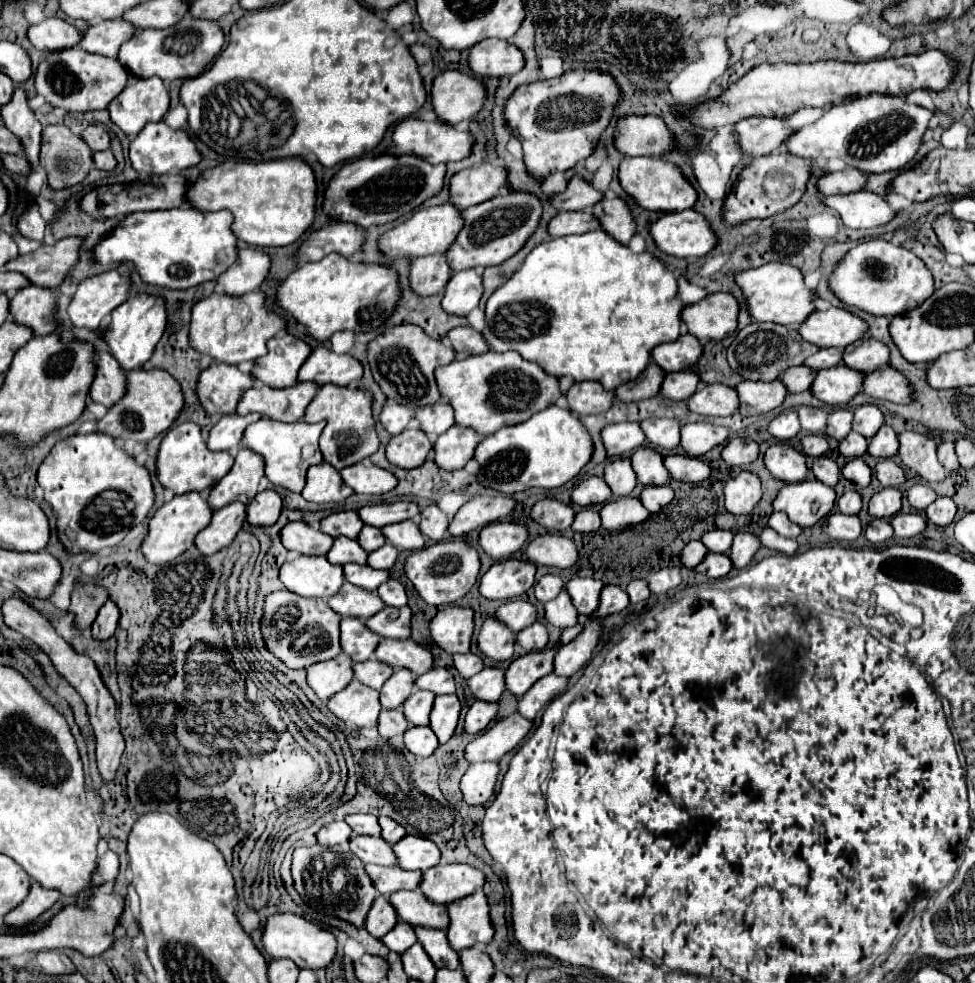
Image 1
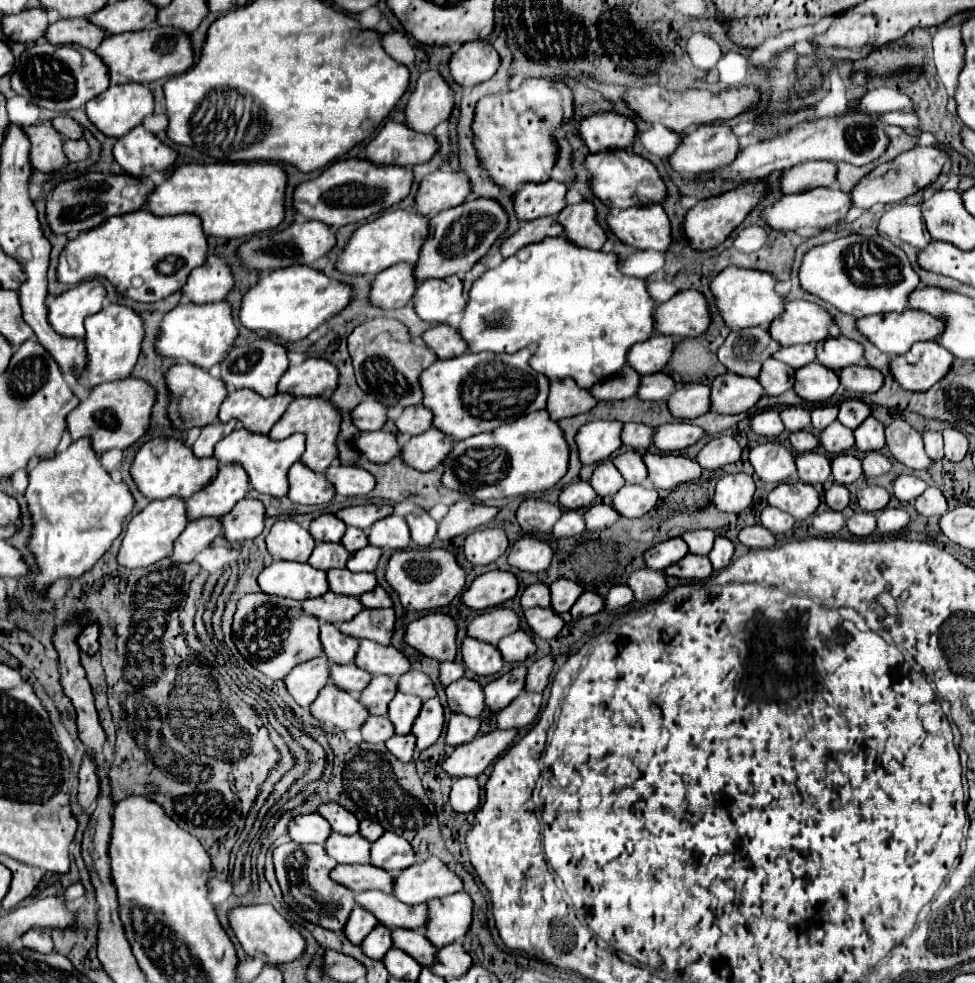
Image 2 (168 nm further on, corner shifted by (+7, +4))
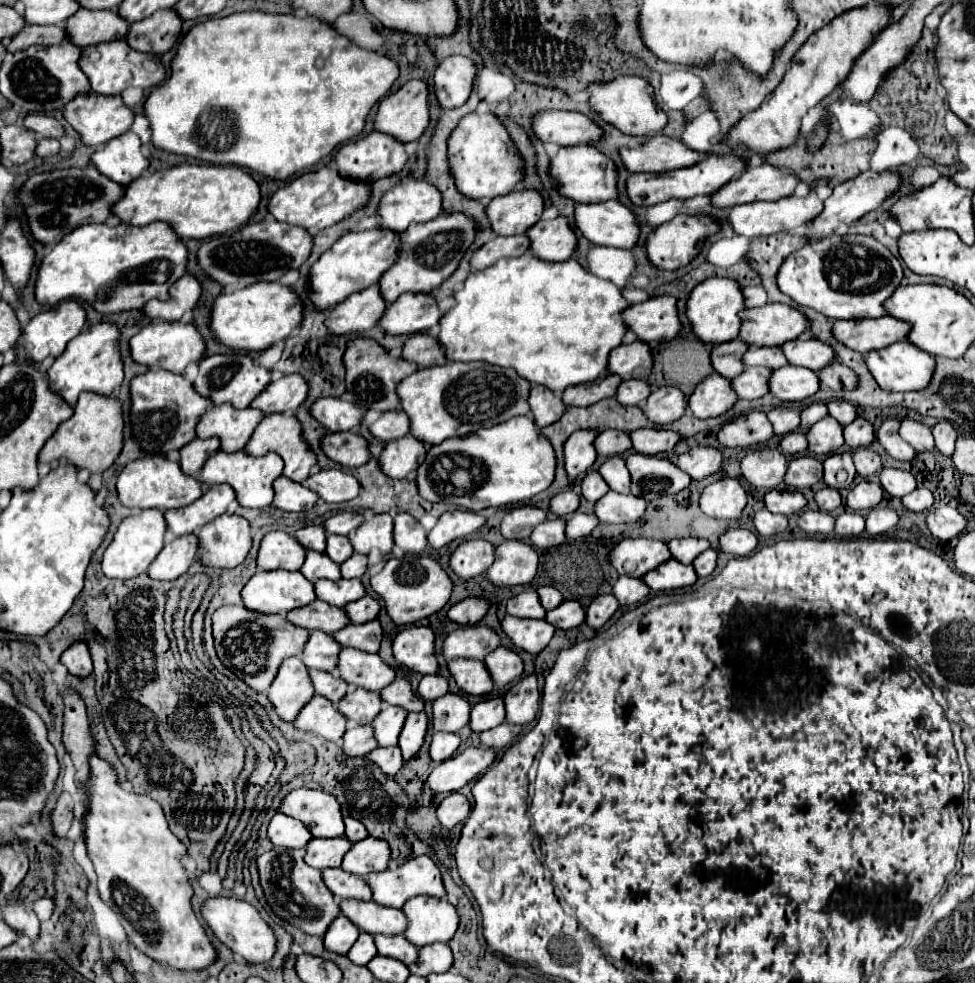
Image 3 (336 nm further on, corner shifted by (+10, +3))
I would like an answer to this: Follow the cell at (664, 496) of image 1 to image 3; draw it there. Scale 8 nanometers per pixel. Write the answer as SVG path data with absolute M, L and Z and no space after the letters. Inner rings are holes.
M607 492L595 504L597 518L607 524L623 524L623 522L637 522L647 508L647 502L641 496L621 494L621 492Z

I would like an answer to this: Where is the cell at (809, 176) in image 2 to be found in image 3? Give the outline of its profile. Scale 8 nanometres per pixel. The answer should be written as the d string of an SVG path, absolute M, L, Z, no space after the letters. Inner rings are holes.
M773 164L749 166L745 174L741 174L735 182L729 182L721 190L711 196L715 206L735 206L749 204L761 200L779 200L791 196L799 184L799 176L795 172L783 172Z

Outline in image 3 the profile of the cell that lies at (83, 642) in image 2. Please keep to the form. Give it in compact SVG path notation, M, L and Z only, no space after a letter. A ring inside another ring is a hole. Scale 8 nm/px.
M81 640L73 642L73 646L69 646L63 652L61 662L69 668L71 674L77 674L77 676L89 676L93 672L89 646L87 646L87 642L81 642Z

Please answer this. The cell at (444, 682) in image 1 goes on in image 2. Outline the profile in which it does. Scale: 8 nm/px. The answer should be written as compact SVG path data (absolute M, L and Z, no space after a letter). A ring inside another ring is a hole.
M408 671L398 679L398 691L400 693L410 693L420 697L422 701L428 701L432 697L436 697L436 689L430 683L430 679L422 673L422 671Z

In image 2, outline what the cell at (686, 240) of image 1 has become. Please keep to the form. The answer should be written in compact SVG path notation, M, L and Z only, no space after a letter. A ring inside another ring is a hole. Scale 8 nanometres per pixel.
M658 203L612 211L606 223L614 237L634 249L666 251L670 247L670 221Z

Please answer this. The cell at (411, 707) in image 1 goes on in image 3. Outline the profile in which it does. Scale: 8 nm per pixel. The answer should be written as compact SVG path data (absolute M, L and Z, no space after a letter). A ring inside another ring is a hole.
M391 704L383 706L381 714L373 720L373 730L379 746L395 746L399 742L399 734L407 714L409 712L401 706L391 706Z

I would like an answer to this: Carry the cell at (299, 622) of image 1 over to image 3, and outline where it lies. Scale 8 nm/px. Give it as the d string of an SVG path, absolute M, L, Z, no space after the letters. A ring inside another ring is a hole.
M221 606L213 614L213 638L217 656L223 664L245 680L253 690L265 692L273 684L279 666L285 658L301 656L309 630L295 626L287 620L287 614L261 614L241 606Z

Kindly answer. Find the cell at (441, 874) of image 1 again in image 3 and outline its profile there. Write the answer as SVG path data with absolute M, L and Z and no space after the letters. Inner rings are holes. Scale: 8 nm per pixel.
M419 856L413 858L405 864L401 864L395 870L385 870L385 872L377 872L377 874L367 874L365 878L373 890L373 900L381 906L391 906L391 908L401 908L407 900L415 898L415 896L435 896L435 898L445 898L447 890L443 886L441 880L441 872L437 868L437 864L429 858L429 856Z

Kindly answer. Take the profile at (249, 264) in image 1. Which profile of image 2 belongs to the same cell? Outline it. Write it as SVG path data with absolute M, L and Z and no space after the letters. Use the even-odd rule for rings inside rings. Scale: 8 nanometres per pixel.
M212 255L204 265L196 267L188 275L188 281L180 289L180 293L190 303L216 303L228 295L232 285L234 279L230 267L224 259Z

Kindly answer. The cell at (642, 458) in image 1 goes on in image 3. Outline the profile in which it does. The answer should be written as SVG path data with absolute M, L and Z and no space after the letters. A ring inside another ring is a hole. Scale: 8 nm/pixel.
M611 456L609 460L605 460L599 468L601 476L605 478L605 482L609 484L611 490L617 492L629 492L631 486L631 472L625 468L625 460L621 456Z

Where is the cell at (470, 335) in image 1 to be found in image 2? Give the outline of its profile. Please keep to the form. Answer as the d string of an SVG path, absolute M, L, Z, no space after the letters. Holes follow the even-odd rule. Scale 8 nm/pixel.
M434 325L422 333L424 345L436 353L438 359L452 359L466 353L466 343L458 329L450 325Z

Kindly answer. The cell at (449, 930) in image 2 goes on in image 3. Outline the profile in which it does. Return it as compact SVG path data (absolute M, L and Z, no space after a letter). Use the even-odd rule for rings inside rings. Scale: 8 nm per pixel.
M411 898L403 912L409 920L405 936L417 948L436 942L449 942L459 926L453 904L439 898Z

